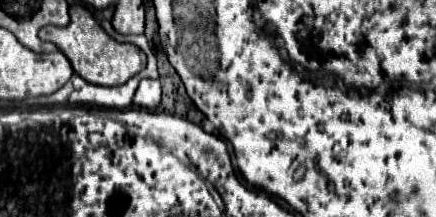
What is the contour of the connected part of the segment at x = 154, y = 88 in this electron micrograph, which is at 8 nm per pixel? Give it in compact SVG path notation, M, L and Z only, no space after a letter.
M141 80L135 98L133 98L133 106L137 108L145 108L145 110L155 110L161 102L161 84L159 80Z

